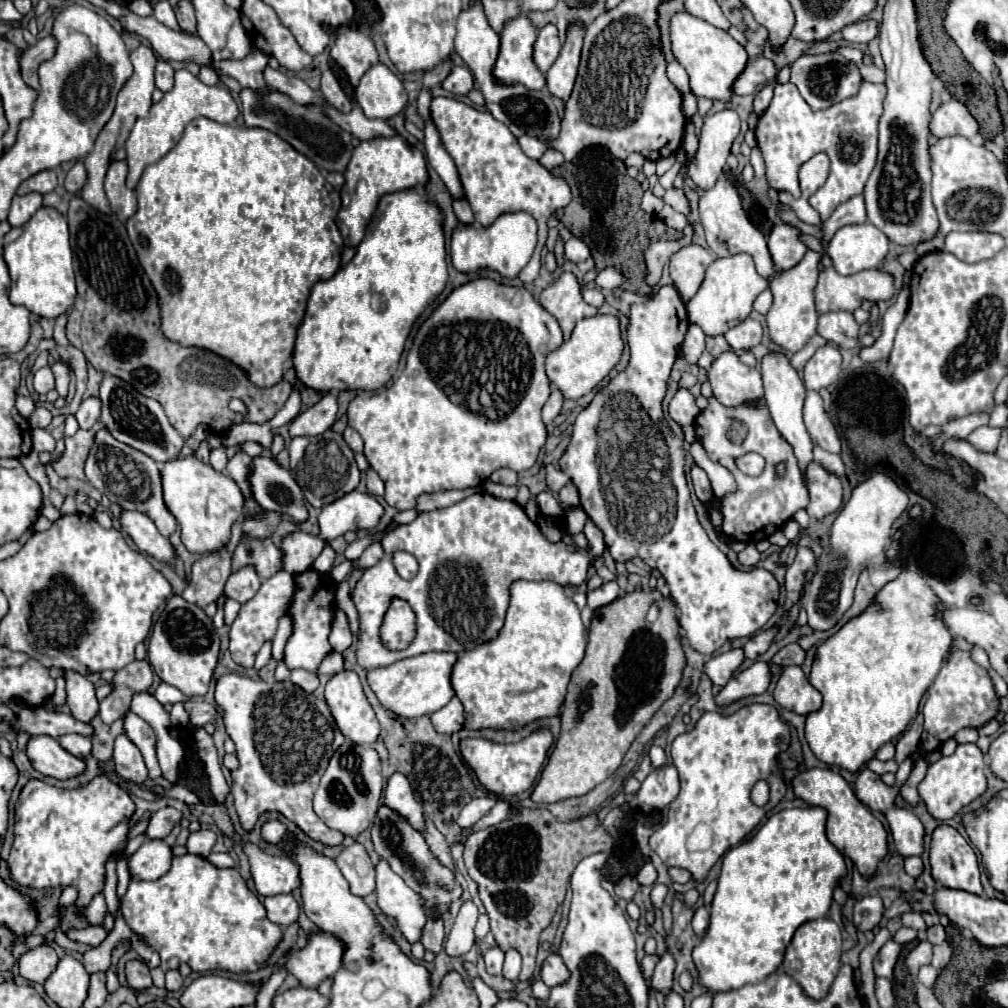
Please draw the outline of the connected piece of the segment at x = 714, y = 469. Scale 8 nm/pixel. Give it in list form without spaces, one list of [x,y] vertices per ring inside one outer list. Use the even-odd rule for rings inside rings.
[[[694,442],[694,444],[690,446],[690,456],[694,458],[694,464],[700,466],[700,468],[708,474],[716,498],[724,498],[726,494],[730,494],[730,492],[736,490],[736,482],[734,482],[734,478],[732,478],[732,472],[730,472],[728,468],[716,464],[716,462],[712,462],[712,460],[706,456],[706,450],[700,446],[700,442]]]

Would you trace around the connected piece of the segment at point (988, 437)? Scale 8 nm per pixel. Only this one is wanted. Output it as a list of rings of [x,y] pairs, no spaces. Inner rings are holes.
[[[980,426],[966,440],[980,452],[994,452],[998,446],[998,440],[1000,440],[1000,428]]]

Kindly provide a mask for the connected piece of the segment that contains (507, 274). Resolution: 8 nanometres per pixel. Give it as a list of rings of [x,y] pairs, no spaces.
[[[514,212],[514,214],[502,214],[488,228],[476,224],[458,226],[452,234],[450,258],[458,272],[476,272],[486,268],[498,272],[502,278],[512,280],[528,264],[534,246],[536,246],[536,220],[526,212]]]

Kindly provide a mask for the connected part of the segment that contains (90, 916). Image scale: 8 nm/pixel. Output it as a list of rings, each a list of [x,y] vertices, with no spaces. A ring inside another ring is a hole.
[[[98,894],[90,902],[90,906],[86,908],[86,922],[90,926],[96,926],[96,924],[102,926],[104,924],[104,916],[106,916],[106,902],[104,902],[104,896]]]

